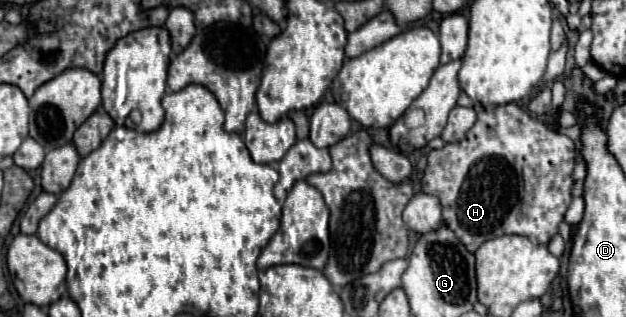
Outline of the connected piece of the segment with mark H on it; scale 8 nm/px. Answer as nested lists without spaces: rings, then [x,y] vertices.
[[[509,103],[477,113],[477,121],[467,131],[465,139],[431,151],[421,189],[441,199],[445,225],[455,231],[471,253],[475,253],[485,241],[501,235],[523,235],[533,243],[547,245],[557,233],[557,225],[563,221],[563,215],[571,203],[573,165],[575,143],[569,137],[547,129],[545,123],[531,117],[517,103]]]

